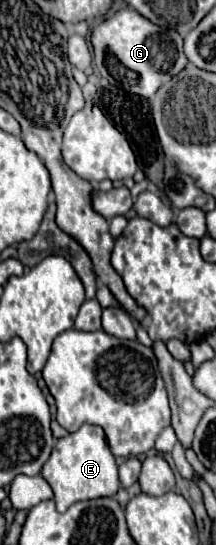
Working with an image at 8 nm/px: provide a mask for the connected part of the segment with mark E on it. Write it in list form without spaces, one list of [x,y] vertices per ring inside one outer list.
[[[83,424],[77,432],[59,438],[49,460],[43,464],[41,476],[53,488],[55,494],[53,500],[59,512],[65,512],[75,502],[113,496],[119,490],[117,464],[105,440],[105,432],[101,426],[93,426],[93,424]]]

